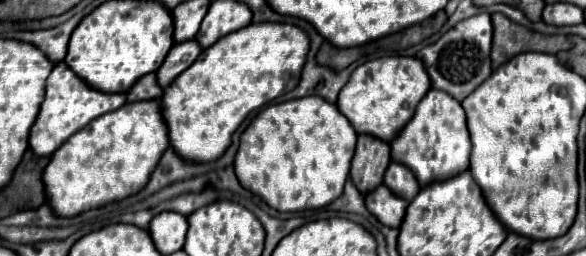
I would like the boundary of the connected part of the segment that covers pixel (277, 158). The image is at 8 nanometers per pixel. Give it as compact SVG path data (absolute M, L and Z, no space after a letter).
M300 97L262 109L240 137L240 147L234 157L234 169L244 189L260 195L276 211L318 209L342 195L354 155L356 131L334 103L322 97Z

